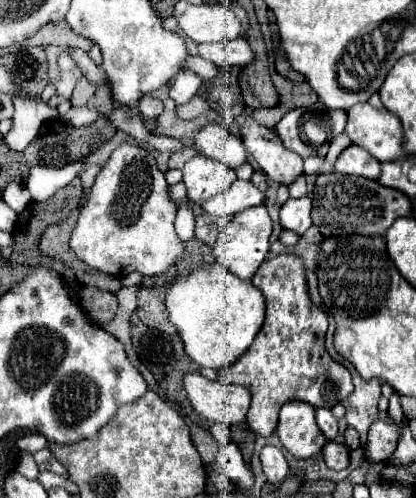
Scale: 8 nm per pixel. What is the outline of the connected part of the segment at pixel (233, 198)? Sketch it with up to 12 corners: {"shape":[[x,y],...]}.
{"shape":[[245,180],[203,204],[211,216],[231,218],[263,204],[263,194]]}

